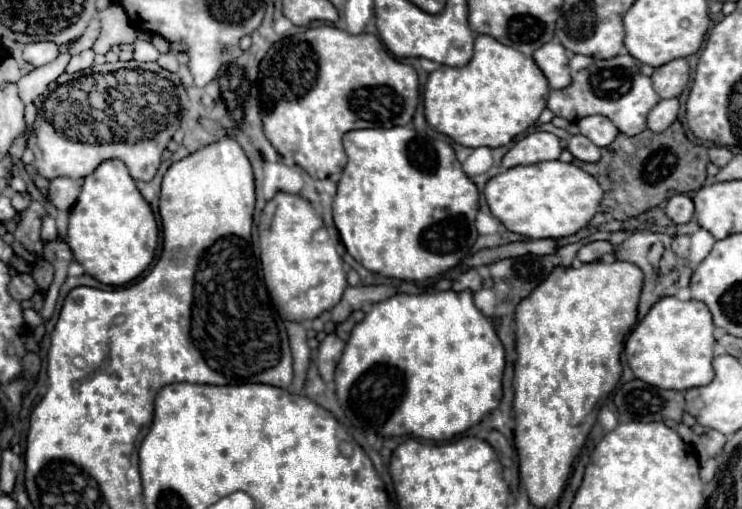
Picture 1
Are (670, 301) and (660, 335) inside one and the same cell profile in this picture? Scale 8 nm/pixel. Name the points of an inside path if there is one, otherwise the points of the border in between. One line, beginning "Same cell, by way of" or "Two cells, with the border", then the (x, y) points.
Same cell, by way of (668, 318)

